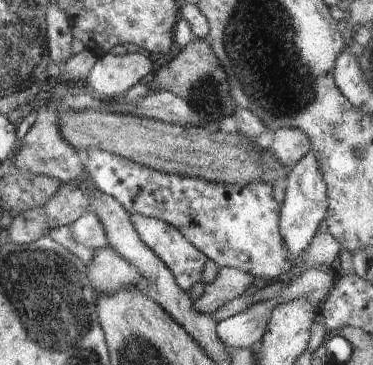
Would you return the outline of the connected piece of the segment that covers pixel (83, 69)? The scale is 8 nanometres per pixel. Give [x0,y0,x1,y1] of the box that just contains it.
[48,47,99,83]

